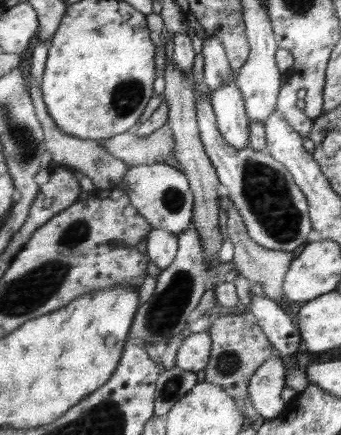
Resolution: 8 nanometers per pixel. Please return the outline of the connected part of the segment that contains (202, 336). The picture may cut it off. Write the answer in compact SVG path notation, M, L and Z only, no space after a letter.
M208 332L191 334L178 349L175 367L197 374L209 366L212 351L213 339Z

